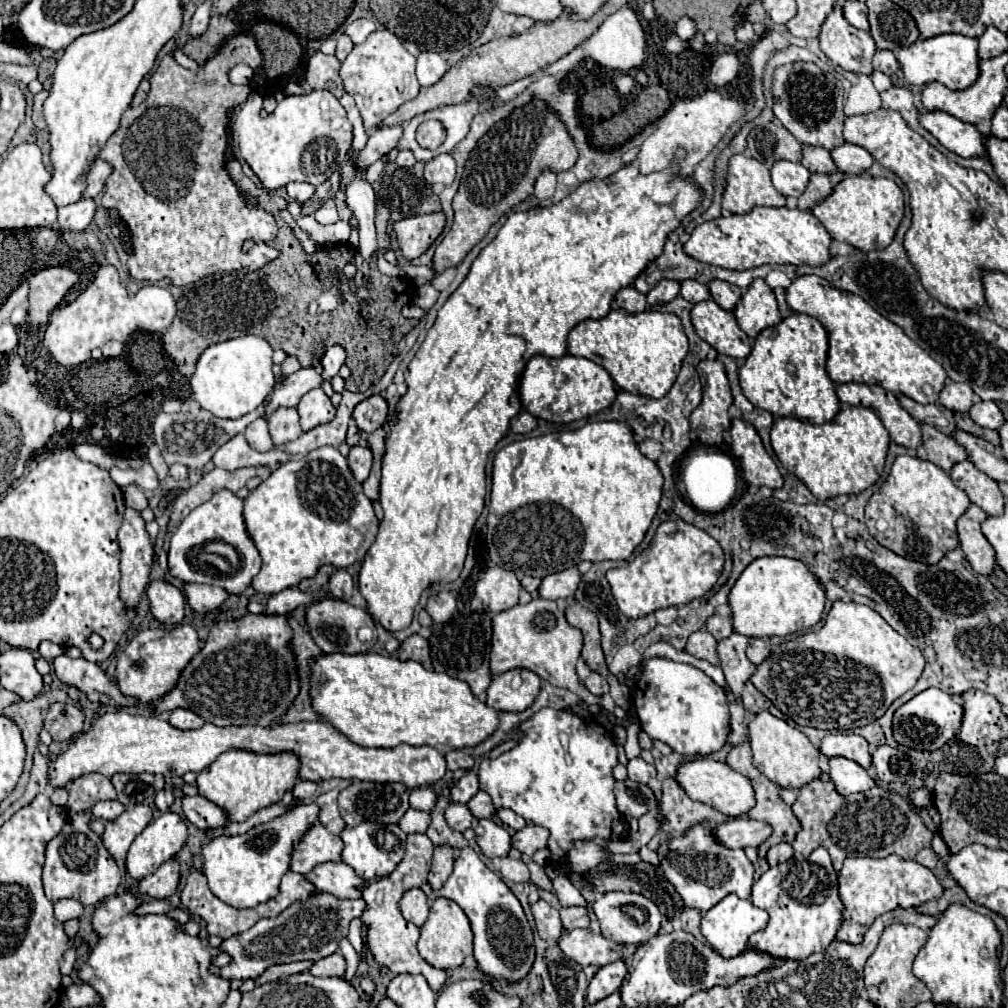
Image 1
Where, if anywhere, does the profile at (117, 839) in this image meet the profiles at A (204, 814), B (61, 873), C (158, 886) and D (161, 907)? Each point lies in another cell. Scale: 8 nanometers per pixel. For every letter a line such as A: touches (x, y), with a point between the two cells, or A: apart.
A: apart
B: touches (109, 852)
C: apart
D: apart

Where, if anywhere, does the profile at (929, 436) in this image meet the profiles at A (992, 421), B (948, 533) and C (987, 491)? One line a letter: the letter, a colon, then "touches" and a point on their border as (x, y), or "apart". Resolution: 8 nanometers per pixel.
A: apart
B: touches (935, 464)
C: touches (955, 463)

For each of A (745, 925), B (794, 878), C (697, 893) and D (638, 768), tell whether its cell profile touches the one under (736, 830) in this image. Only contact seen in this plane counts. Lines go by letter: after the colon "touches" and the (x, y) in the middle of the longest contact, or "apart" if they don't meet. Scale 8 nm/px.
A: apart
B: apart
C: touches (723, 845)
D: apart

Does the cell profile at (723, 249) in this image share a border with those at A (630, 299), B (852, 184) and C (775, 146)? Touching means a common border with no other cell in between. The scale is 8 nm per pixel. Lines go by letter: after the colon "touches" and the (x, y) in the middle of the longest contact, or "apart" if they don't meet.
A: apart
B: touches (821, 223)
C: apart

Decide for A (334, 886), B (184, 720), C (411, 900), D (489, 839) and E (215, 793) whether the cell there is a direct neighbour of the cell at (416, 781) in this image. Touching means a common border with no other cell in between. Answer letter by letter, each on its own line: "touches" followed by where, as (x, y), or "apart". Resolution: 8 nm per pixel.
A: apart
B: touches (185, 729)
C: apart
D: apart
E: touches (256, 753)

